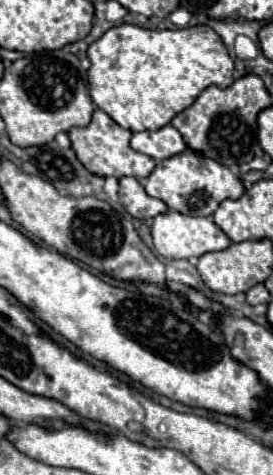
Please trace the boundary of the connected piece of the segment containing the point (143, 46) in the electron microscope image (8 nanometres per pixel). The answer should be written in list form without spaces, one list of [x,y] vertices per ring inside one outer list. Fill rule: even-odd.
[[[120,24],[110,28],[102,38],[90,44],[88,60],[92,62],[88,70],[90,98],[92,102],[104,110],[114,122],[130,132],[142,130],[158,130],[170,120],[186,110],[208,86],[216,84],[226,88],[234,82],[234,62],[228,56],[228,50],[220,36],[210,26],[190,26],[178,30],[148,30],[134,24]]]

